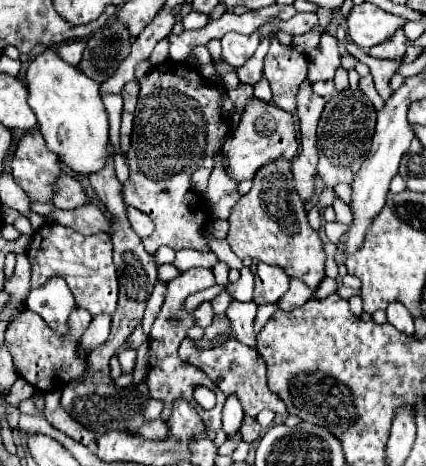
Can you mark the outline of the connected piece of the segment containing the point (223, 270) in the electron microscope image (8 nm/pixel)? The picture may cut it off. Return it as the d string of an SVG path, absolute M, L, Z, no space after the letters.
M219 261L219 263L213 267L213 275L215 275L215 283L217 283L219 287L229 285L229 265L227 265L227 263Z

